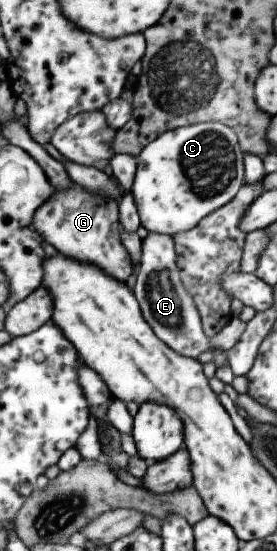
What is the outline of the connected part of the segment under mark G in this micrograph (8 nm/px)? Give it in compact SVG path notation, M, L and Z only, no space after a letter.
M78 184L53 191L51 199L42 203L33 215L31 229L35 229L45 242L55 249L79 263L89 263L101 267L109 277L125 283L133 270L133 263L129 253L121 243L121 229L119 223L119 202L115 199L105 199L101 195L91 195Z

